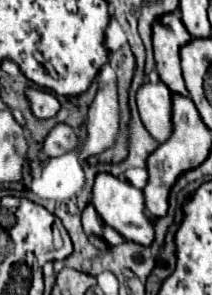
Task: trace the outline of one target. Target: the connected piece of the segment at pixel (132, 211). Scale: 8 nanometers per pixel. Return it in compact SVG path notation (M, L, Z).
M100 173L96 175L94 181L94 191L92 191L92 205L96 207L100 219L116 229L126 241L138 243L142 247L150 247L154 241L154 225L146 215L146 205L144 205L144 197L142 191L138 191L134 185L130 185L126 179L118 179L112 177L110 173Z

